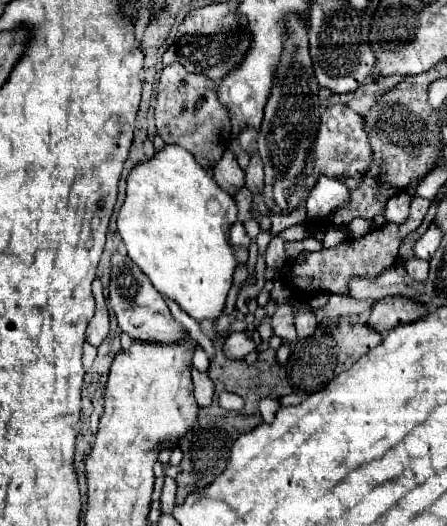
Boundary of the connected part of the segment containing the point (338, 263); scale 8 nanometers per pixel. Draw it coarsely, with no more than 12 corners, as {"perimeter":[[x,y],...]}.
{"perimeter":[[414,198],[408,222],[384,224],[336,248],[306,252],[292,278],[308,290],[348,294],[354,276],[376,278],[398,262],[430,200]]}

